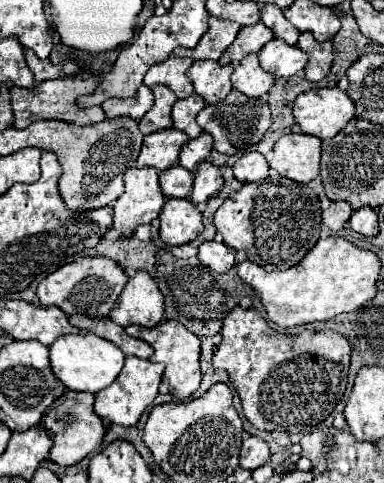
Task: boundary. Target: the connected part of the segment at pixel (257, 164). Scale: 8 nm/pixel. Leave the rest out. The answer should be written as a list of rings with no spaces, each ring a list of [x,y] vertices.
[[[249,152],[249,154],[243,154],[235,166],[233,166],[233,172],[235,172],[235,178],[239,182],[259,182],[263,178],[267,178],[269,174],[269,164],[265,160],[263,154],[259,152]]]

